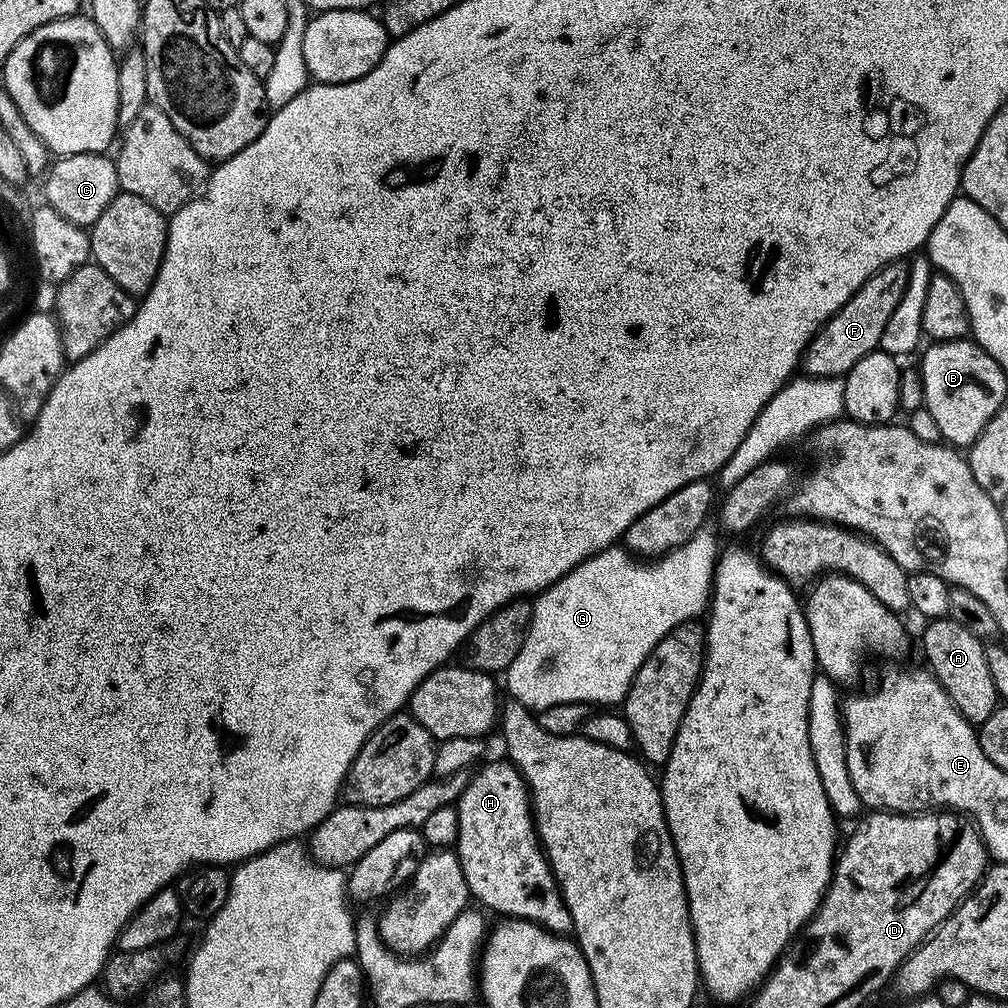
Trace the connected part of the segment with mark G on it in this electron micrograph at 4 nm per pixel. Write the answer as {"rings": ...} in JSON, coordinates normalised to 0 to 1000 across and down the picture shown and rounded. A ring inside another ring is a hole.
{"rings":[[[695,526],[668,548],[640,558],[618,542],[598,544],[527,596],[528,612],[518,645],[502,668],[504,690],[518,701],[535,704],[558,696],[584,700],[611,700],[623,690],[625,681],[641,653],[665,625],[697,612],[704,599],[710,569],[710,536]]]}

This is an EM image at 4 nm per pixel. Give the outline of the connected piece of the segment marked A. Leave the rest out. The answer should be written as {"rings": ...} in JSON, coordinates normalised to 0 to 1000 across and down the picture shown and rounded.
{"rings":[[[943,613],[922,615],[916,621],[917,651],[928,675],[937,683],[954,712],[965,720],[978,716],[990,701],[990,691],[986,673],[982,673],[982,661],[978,661],[977,636],[954,617],[946,617]]]}

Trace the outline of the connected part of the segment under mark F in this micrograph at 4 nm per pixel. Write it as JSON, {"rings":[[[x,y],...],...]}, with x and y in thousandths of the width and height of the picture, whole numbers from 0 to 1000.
{"rings":[[[897,258],[875,264],[818,319],[796,354],[796,365],[801,372],[836,375],[851,360],[851,355],[859,355],[859,351],[872,346],[875,327],[879,327],[883,312],[887,312],[891,300],[895,300],[895,292],[899,292],[901,267]]]}

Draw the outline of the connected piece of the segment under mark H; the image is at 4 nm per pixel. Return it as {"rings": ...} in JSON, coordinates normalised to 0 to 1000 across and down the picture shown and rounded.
{"rings":[[[497,754],[482,759],[477,766],[469,765],[462,784],[450,799],[454,808],[454,831],[450,844],[456,852],[467,892],[477,893],[481,902],[489,901],[497,905],[497,910],[525,913],[553,927],[566,926],[567,908],[556,890],[556,879],[548,868],[548,860],[544,857],[544,850],[536,840],[536,830],[532,827],[524,779],[511,758]]]}

